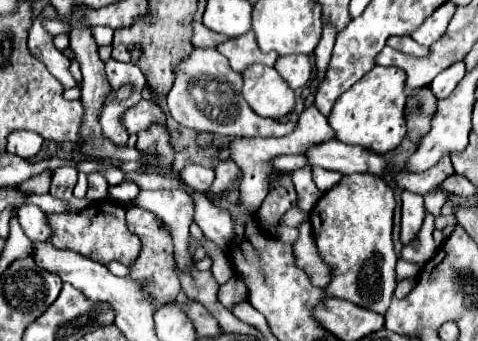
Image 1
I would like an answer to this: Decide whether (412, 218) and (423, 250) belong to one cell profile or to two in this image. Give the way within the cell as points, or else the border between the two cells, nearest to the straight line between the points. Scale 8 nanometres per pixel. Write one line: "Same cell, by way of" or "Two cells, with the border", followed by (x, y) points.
Two cells, with the border (404, 245), (410, 244), (416, 238), (416, 235), (418, 234), (420, 227), (422, 226), (425, 214), (427, 212)

